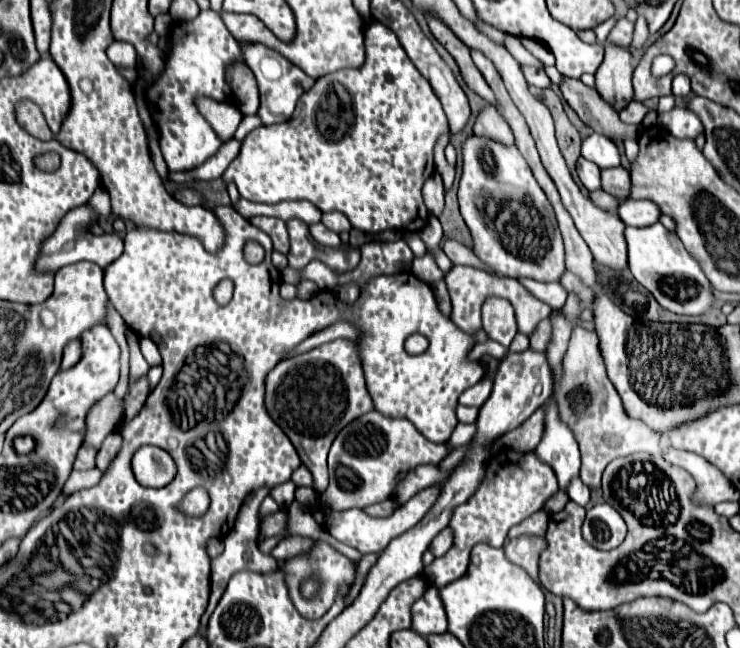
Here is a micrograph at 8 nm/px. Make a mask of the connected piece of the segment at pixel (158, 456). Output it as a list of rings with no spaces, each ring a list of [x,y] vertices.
[[[145,445],[133,455],[133,473],[143,487],[165,487],[177,475],[177,467],[167,451]]]

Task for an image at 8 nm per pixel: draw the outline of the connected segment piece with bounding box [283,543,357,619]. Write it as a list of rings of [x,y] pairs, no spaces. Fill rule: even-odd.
[[[315,543],[313,551],[305,553],[305,555],[299,555],[299,557],[293,557],[293,559],[287,559],[283,563],[283,571],[287,575],[287,585],[289,585],[289,593],[291,593],[291,599],[297,607],[297,611],[307,617],[307,619],[319,619],[327,613],[327,609],[331,607],[331,603],[335,601],[337,597],[337,591],[341,585],[353,585],[355,581],[355,573],[357,573],[357,567],[353,565],[353,561],[349,561],[345,555],[341,555],[339,551],[335,551],[333,547],[329,547],[327,543]],[[317,575],[321,580],[321,586],[318,591],[318,595],[313,599],[305,599],[301,595],[301,585],[305,579]]]

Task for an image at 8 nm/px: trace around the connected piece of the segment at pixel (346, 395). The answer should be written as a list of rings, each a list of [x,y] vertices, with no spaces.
[[[335,339],[303,355],[283,359],[267,375],[265,405],[273,421],[295,445],[301,463],[311,471],[313,489],[317,493],[323,493],[329,481],[327,453],[333,439],[353,419],[367,411],[373,411],[373,403],[365,387],[357,345],[347,339]]]

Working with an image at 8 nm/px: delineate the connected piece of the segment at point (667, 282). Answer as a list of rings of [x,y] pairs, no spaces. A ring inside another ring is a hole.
[[[661,223],[649,227],[625,227],[629,249],[629,269],[633,277],[657,299],[657,303],[679,315],[701,315],[713,305],[711,283],[705,279],[699,263],[685,251],[681,239],[667,231]]]

